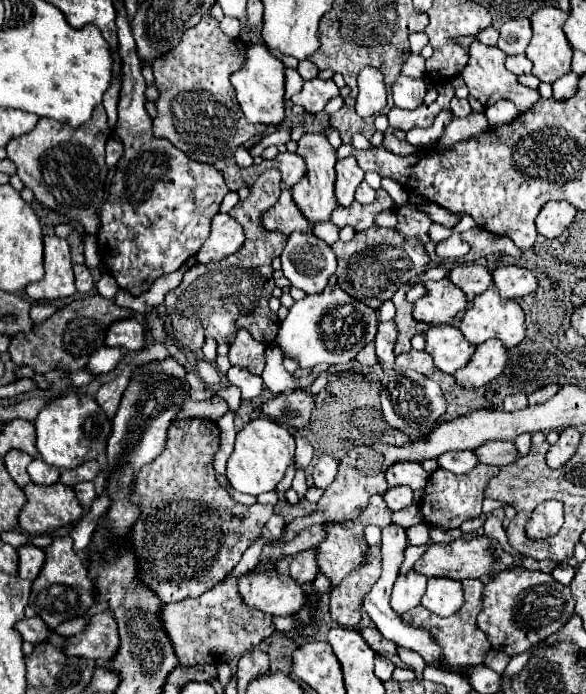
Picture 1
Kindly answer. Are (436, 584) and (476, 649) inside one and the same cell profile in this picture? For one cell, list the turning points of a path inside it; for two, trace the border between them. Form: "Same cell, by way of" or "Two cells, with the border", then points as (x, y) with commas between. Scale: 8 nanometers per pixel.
Two cells, with the border (421, 604), (437, 616), (451, 617), (462, 608), (465, 601), (461, 582)

